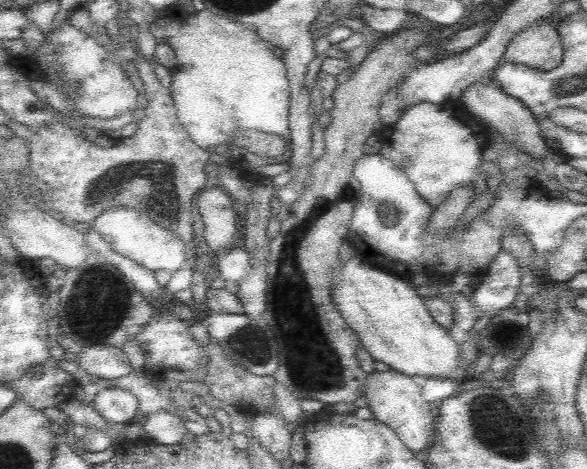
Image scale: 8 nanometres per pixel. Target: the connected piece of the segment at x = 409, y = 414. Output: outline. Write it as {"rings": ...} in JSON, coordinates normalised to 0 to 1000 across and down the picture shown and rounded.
{"rings":[[[637,789],[624,797],[622,846],[627,851],[627,870],[644,898],[659,904],[676,928],[695,959],[716,964],[726,942],[733,942],[741,925],[748,866],[755,853],[726,857],[717,842],[716,810],[695,804],[690,797],[675,797],[675,789],[646,793]]]}

